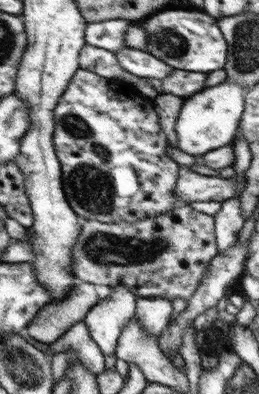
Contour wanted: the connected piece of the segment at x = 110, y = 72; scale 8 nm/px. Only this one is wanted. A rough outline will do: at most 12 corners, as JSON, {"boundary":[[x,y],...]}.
{"boundary":[[86,43],[79,68],[98,76],[134,84],[138,76],[126,72],[116,55]]}

